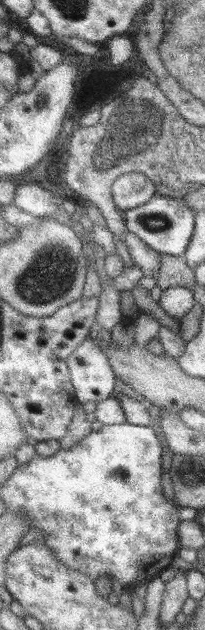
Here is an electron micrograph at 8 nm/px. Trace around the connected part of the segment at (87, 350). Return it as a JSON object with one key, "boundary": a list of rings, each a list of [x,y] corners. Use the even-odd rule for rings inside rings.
{"boundary":[[[89,336],[67,357],[67,368],[77,405],[111,396],[116,377],[108,357]]]}

